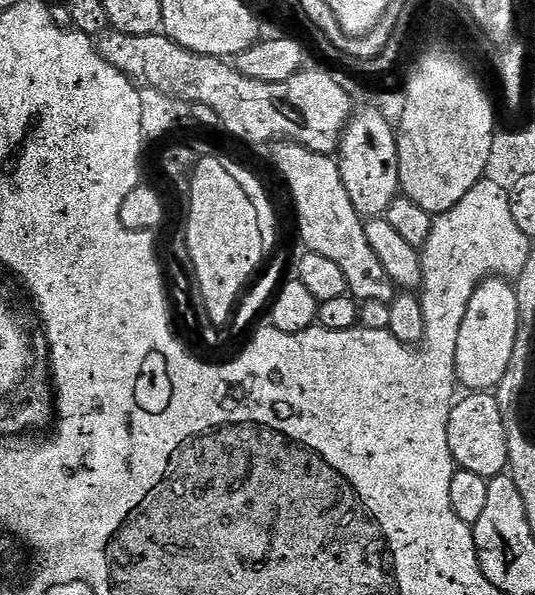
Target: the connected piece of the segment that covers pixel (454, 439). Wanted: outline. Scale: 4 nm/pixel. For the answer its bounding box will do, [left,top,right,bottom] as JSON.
[448,393,508,481]

